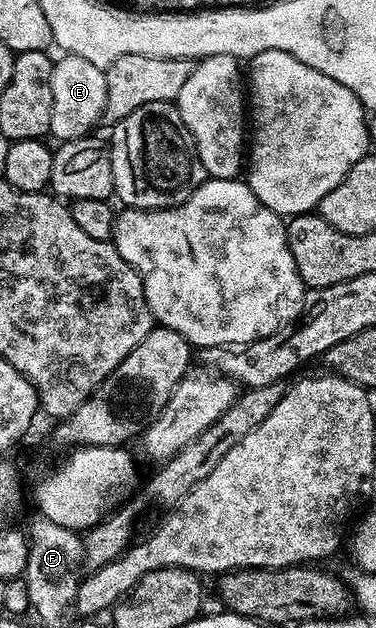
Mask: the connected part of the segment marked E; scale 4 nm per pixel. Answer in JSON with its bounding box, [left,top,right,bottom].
[50,53,106,142]

